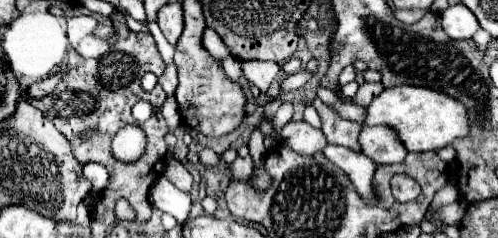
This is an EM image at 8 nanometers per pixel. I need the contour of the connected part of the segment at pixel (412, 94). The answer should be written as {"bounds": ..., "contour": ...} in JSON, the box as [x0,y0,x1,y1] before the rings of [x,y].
{"bounds":[364,86,470,152],"contour":[[[396,86],[384,90],[380,96],[372,100],[368,106],[368,116],[364,124],[376,126],[386,124],[394,128],[404,142],[406,150],[410,152],[426,152],[426,150],[440,150],[452,144],[456,138],[462,138],[470,130],[470,118],[466,118],[466,106],[456,98],[430,90],[426,86]]]}

